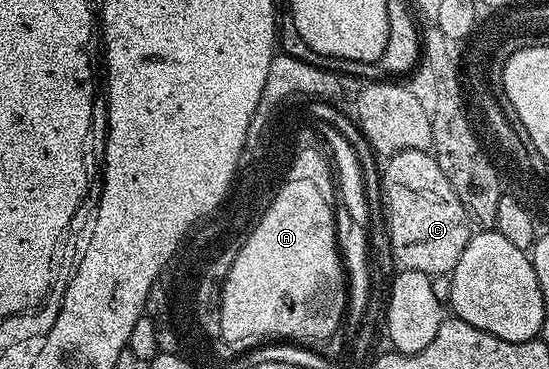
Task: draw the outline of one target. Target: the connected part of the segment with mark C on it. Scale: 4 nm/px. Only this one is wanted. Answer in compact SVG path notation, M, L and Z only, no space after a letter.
M404 150L403 152L395 152L393 156L389 157L382 168L382 200L386 204L386 228L390 231L390 241L392 242L395 261L403 269L411 272L423 272L429 277L453 272L456 262L460 262L460 254L464 254L464 246L468 246L470 241L472 221L469 214L464 210L460 198L456 198L456 190L452 190L448 178L444 178L444 170L440 170L440 166L434 161L433 155L426 150Z

